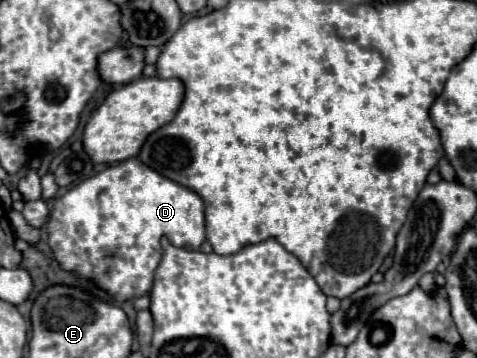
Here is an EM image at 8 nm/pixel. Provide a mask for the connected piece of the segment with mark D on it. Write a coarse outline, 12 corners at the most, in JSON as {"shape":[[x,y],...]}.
{"shape":[[138,157],[56,199],[48,243],[116,301],[162,237],[198,251],[204,201]]}

